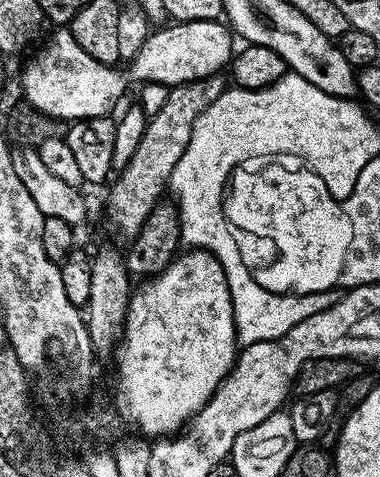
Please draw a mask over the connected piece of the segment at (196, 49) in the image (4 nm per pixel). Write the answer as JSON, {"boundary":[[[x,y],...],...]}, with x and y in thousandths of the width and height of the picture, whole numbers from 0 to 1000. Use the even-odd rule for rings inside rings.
{"boundary":[[[576,42],[539,46],[450,46],[442,59],[411,57],[387,78],[371,105],[339,130],[347,170],[424,174],[437,180],[508,172],[574,159],[611,132],[613,71],[595,48]],[[418,59],[418,61],[413,61]],[[355,166],[355,168],[353,168]]]}

